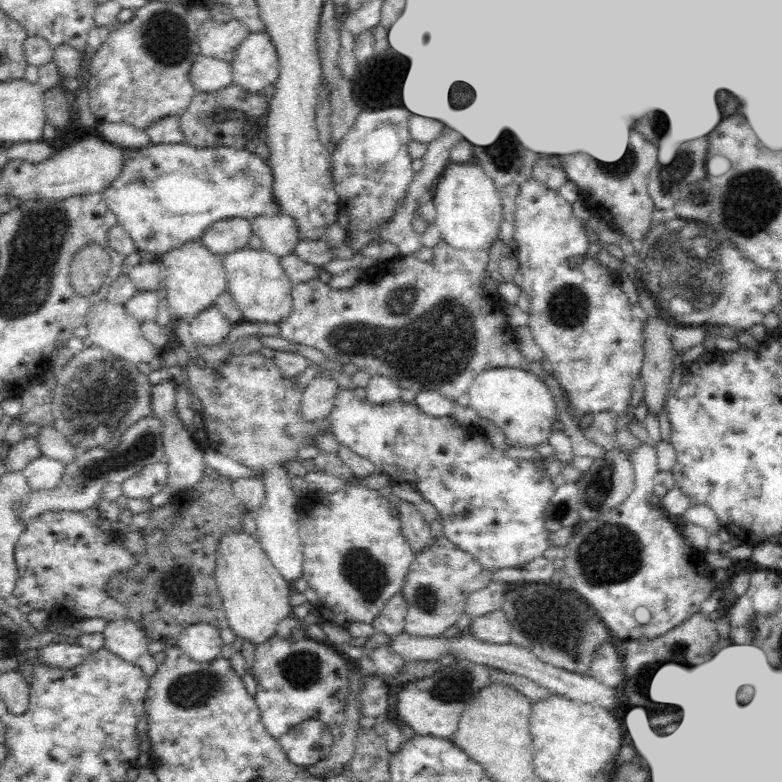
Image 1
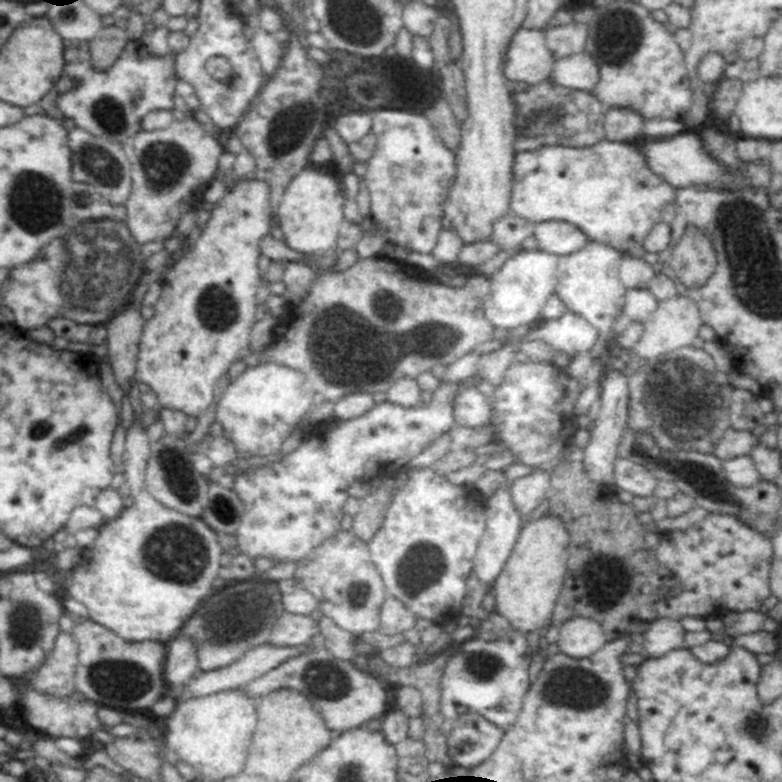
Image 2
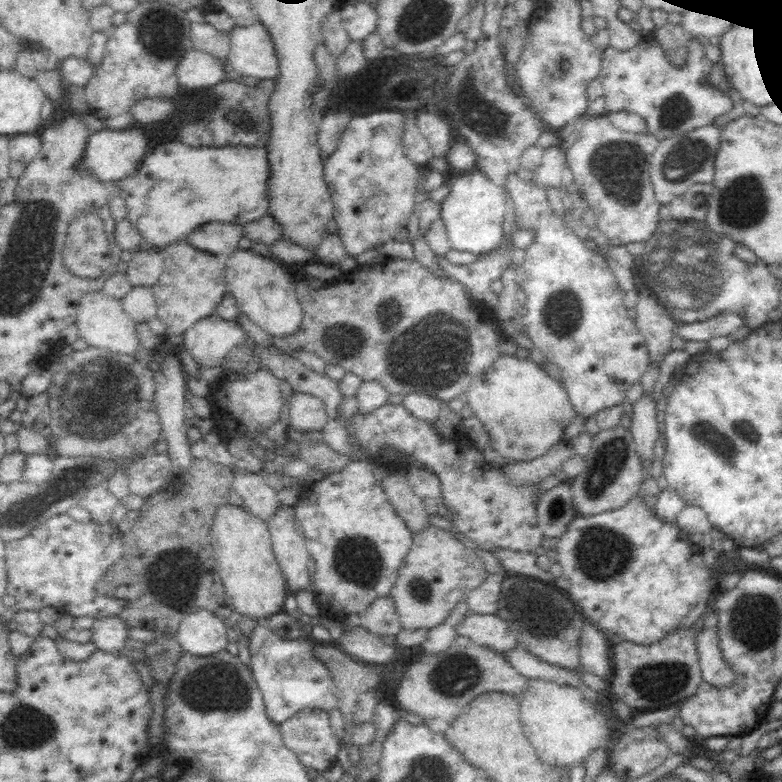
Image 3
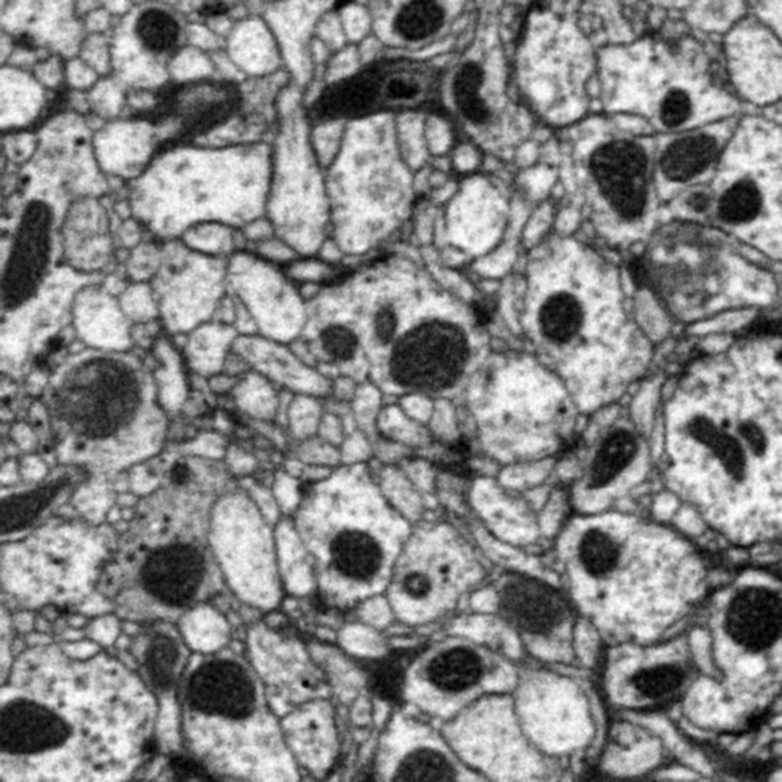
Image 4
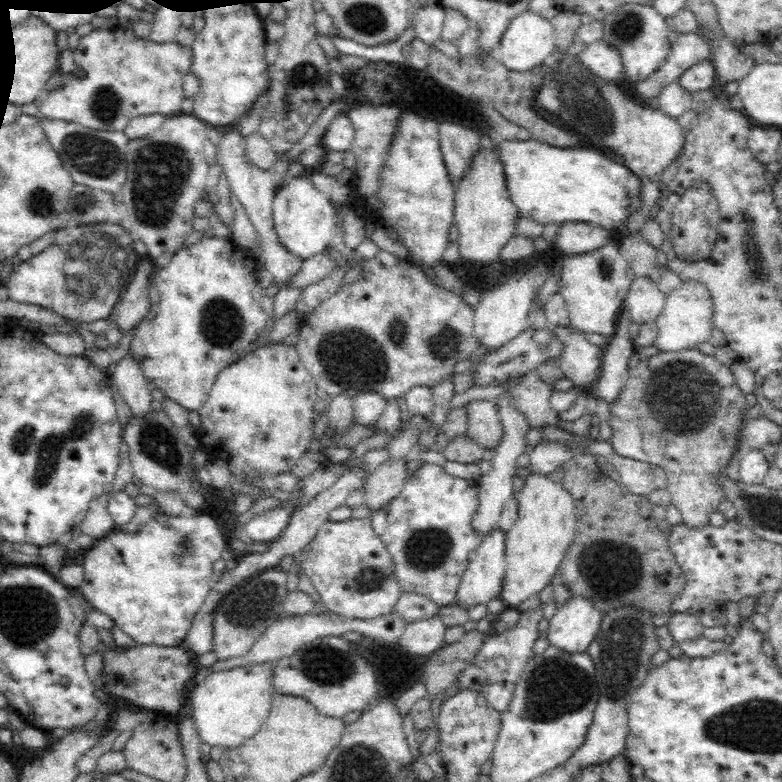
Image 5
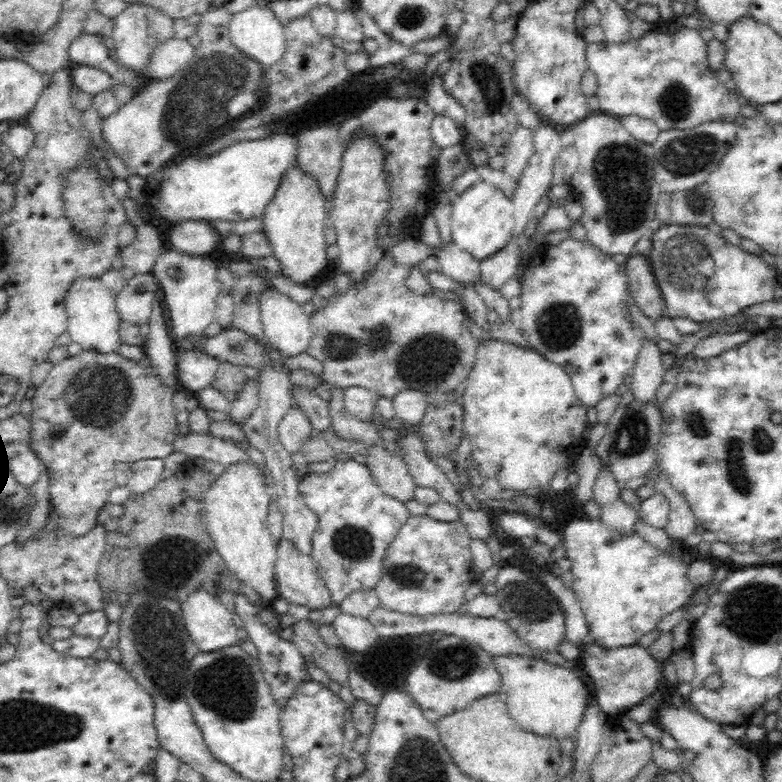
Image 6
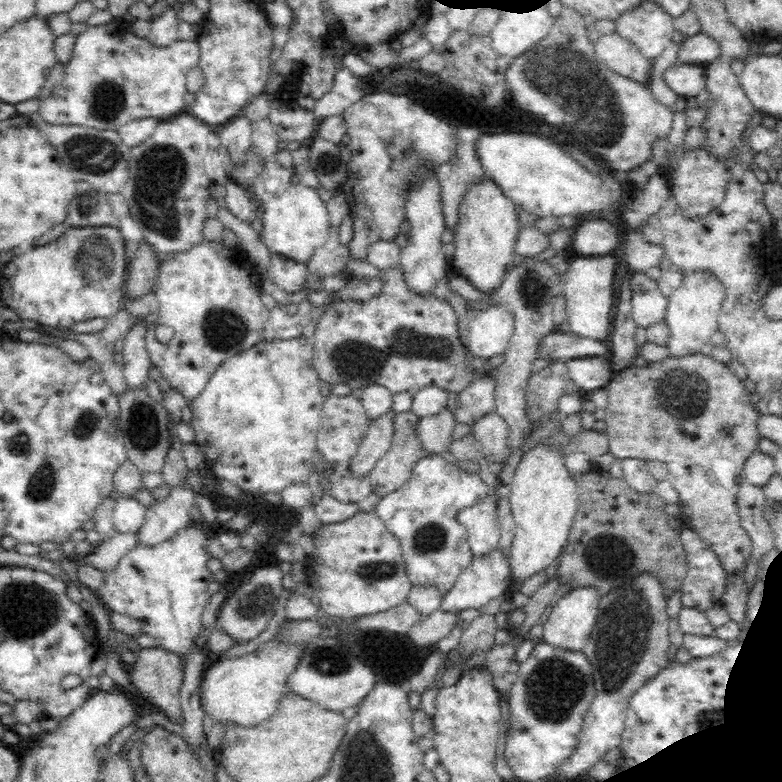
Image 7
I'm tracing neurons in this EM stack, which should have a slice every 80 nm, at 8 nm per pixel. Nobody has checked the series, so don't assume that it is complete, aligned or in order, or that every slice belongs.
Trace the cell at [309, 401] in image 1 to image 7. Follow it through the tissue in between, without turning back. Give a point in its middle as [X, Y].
[491, 432]

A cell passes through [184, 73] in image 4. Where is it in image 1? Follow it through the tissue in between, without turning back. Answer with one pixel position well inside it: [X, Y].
[208, 75]

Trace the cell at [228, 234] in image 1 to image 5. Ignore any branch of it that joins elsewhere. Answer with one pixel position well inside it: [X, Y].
[578, 238]

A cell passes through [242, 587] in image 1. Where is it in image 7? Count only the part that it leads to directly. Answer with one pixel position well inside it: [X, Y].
[543, 501]

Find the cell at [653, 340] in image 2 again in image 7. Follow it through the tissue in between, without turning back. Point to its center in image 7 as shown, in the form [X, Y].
[691, 312]

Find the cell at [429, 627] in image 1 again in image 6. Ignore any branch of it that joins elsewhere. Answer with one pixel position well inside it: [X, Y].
[427, 569]

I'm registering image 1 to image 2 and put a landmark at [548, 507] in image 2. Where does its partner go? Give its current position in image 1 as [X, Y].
[233, 507]

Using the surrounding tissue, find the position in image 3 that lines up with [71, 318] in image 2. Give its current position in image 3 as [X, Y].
[710, 318]

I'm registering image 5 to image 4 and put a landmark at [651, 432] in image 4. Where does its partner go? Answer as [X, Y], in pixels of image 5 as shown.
[130, 432]

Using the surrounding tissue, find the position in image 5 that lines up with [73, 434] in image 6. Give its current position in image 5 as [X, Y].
[708, 434]

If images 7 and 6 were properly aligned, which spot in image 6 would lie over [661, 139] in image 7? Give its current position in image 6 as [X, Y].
[120, 139]

